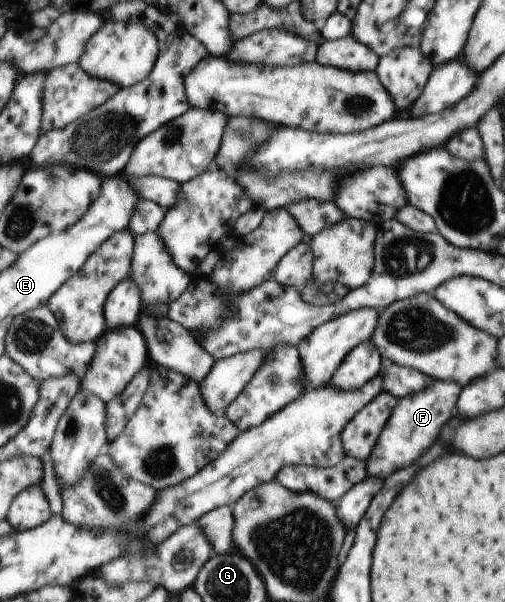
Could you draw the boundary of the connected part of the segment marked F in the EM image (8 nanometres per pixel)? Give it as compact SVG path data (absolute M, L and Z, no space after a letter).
M433 379L427 388L396 398L397 402L387 423L383 426L369 458L364 461L367 466L366 476L377 476L385 482L389 474L395 474L395 470L413 464L423 452L427 452L427 448L438 438L443 426L453 416L461 392L459 384L453 380Z

